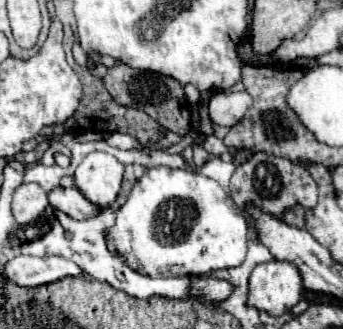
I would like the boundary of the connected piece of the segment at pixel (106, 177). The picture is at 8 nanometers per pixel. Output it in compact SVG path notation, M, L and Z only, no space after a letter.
M92 152L76 168L74 182L90 202L98 204L100 208L108 208L120 192L122 176L122 162L108 152Z

